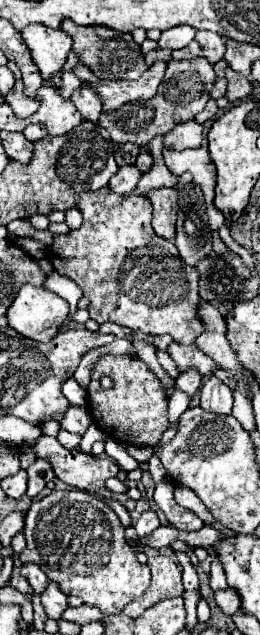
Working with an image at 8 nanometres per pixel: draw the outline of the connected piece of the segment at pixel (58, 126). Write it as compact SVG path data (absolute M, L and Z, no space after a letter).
M40 88L36 94L40 108L28 118L28 124L46 126L50 136L62 136L82 122L80 112L70 100L64 100L56 88Z

